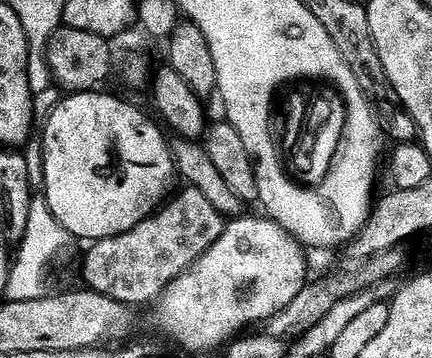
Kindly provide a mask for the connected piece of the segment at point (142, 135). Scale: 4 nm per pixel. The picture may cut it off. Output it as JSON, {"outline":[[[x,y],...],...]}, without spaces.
{"outline":[[[93,88],[65,93],[44,122],[42,197],[54,220],[58,220],[73,239],[95,240],[126,232],[157,209],[173,189],[172,152],[169,139],[164,139],[165,131],[155,121],[152,123],[134,103],[102,91]]]}

